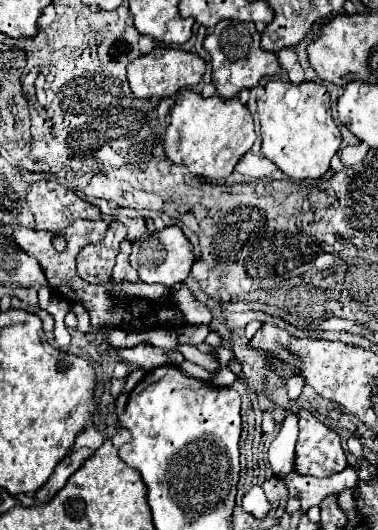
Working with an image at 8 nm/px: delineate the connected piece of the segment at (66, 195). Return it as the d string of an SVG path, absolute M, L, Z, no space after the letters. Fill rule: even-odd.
M38 180L26 190L26 204L36 220L36 230L50 230L59 234L55 237L55 249L63 252L66 240L60 228L76 222L78 218L102 218L102 212L78 198L70 188L58 184L56 180ZM36 198L48 198L36 202ZM54 228L54 230L52 230Z

